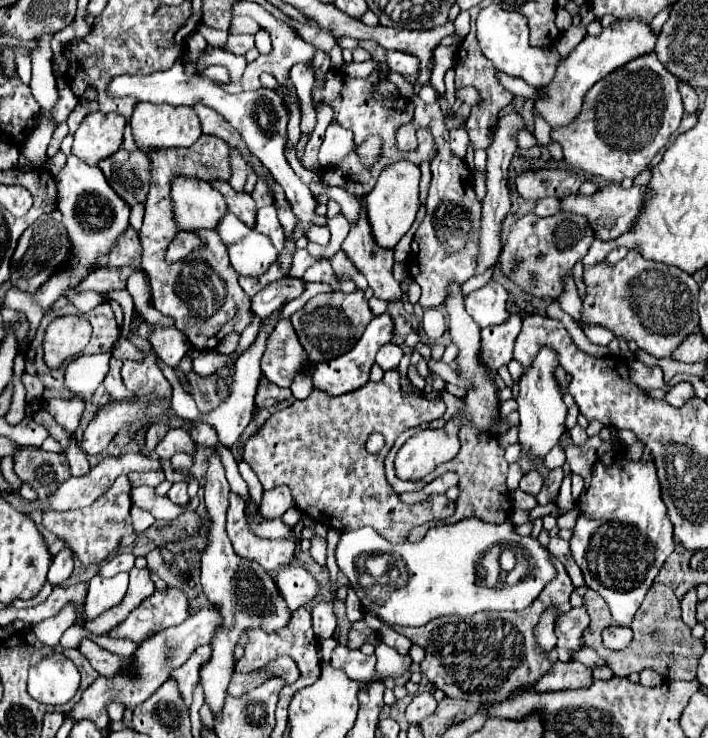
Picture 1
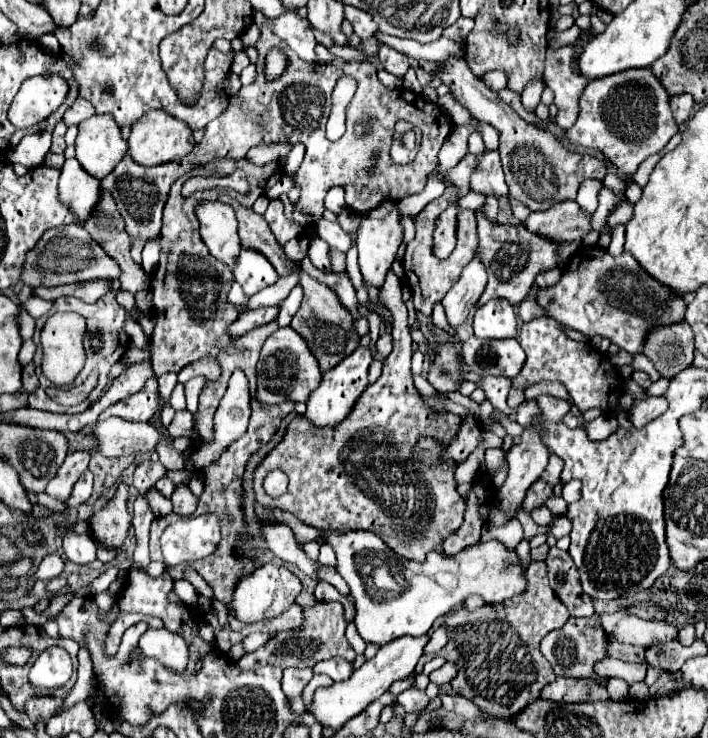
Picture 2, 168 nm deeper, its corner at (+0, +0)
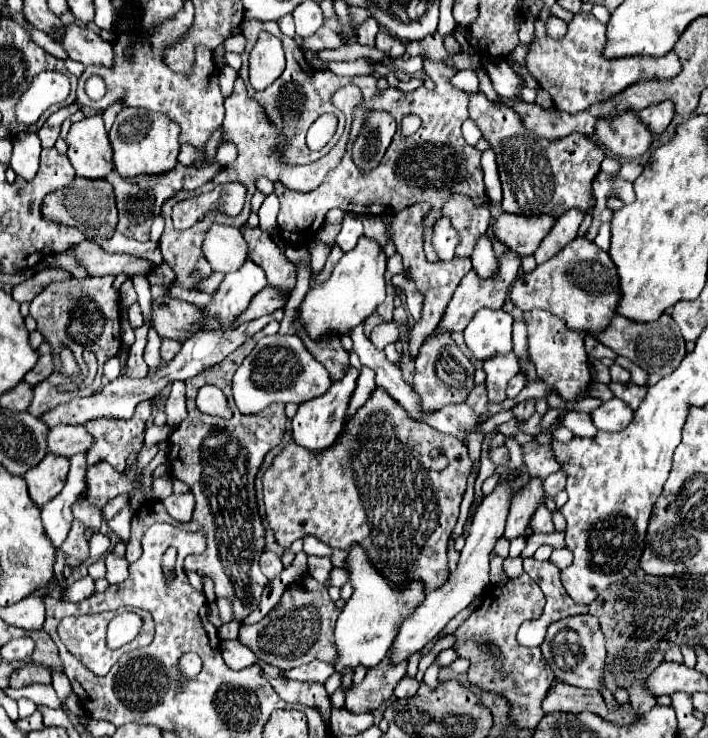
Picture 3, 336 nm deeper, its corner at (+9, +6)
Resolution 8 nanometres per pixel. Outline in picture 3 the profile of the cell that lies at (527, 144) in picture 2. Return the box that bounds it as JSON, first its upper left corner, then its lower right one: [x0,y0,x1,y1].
[469,92,605,216]

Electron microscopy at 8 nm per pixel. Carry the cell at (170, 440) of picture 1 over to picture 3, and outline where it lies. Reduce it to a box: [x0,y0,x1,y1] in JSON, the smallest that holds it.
[47,424,93,456]

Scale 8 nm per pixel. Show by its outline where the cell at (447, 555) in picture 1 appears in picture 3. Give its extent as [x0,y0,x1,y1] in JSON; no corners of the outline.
[335,544,427,672]

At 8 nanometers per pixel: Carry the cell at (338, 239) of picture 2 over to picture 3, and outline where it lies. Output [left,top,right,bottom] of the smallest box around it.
[335,214,363,252]

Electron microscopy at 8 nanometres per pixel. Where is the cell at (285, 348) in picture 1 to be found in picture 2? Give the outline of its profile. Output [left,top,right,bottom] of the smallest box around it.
[256,326,322,406]

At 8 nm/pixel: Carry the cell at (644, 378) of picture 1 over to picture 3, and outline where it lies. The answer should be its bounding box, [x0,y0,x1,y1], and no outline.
[609,364,631,384]

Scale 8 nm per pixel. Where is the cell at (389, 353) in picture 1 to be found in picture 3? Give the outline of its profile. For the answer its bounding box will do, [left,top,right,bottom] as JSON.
[369,322,399,350]

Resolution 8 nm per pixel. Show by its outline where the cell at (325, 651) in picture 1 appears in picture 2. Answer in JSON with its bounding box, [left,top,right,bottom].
[282,668,312,714]

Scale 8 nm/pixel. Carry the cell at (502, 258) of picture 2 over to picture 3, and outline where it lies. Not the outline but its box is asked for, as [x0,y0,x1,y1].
[441,248,523,332]

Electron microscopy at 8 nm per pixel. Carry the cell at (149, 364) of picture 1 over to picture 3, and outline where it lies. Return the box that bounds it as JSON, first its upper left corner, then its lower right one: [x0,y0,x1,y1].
[85,402,151,472]

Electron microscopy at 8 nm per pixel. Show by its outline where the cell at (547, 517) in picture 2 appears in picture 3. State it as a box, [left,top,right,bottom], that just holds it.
[529,504,555,532]

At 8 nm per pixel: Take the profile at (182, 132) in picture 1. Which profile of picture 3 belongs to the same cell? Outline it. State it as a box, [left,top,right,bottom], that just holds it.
[109,108,181,178]

